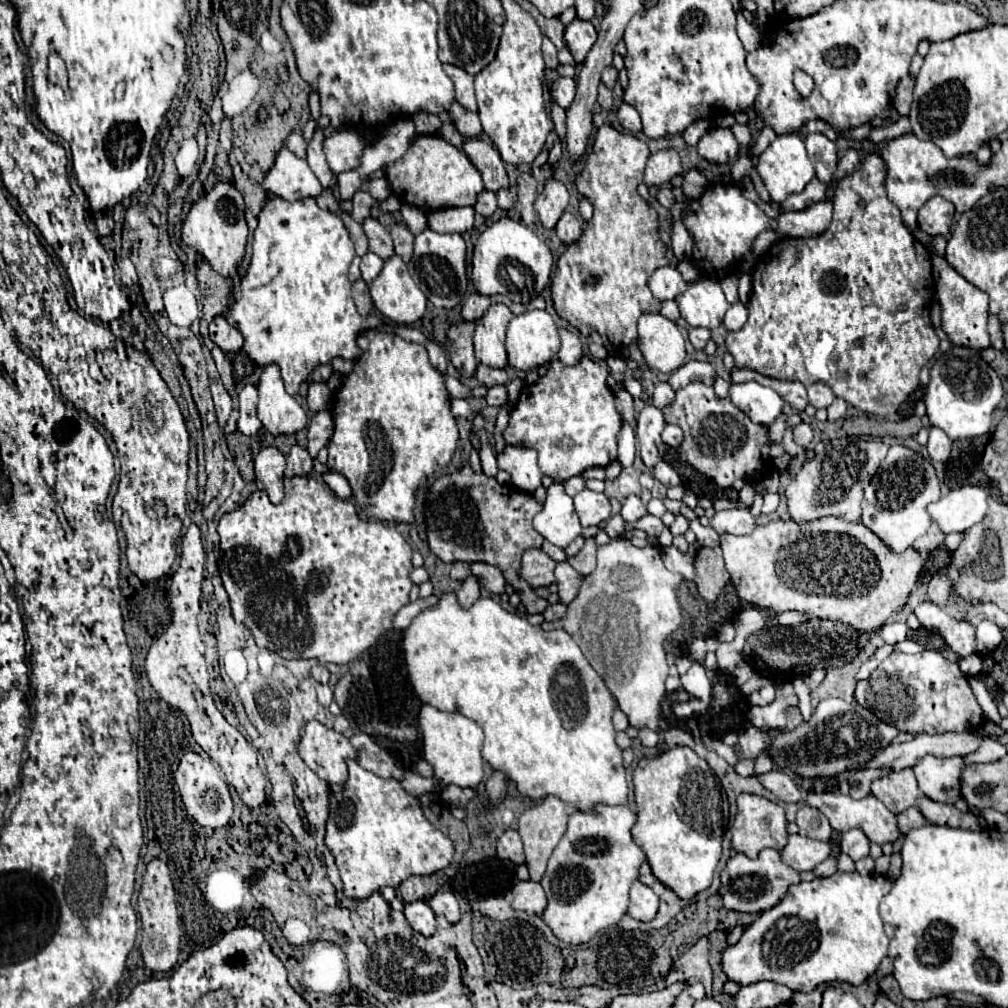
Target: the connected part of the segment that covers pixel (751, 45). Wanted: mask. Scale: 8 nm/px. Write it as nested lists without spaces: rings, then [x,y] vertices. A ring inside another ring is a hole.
[[[739,3],[736,14],[737,34],[747,52],[755,51],[761,46],[761,36],[757,28],[749,23],[743,16],[744,8]]]

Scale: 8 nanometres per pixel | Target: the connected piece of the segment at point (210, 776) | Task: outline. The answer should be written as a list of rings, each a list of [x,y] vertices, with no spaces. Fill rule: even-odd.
[[[187,751],[181,757],[179,767],[175,771],[175,783],[179,787],[179,793],[181,793],[187,813],[191,817],[195,817],[195,821],[199,825],[215,829],[215,827],[223,827],[229,823],[229,819],[233,815],[233,803],[229,797],[229,789],[227,789],[227,783],[223,779],[221,771],[209,759],[203,759],[195,751]]]

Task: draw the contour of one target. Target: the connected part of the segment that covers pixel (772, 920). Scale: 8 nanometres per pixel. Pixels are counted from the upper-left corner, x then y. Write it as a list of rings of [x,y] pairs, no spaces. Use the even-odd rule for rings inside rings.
[[[833,873],[825,879],[813,879],[811,883],[799,883],[791,887],[787,897],[775,905],[773,909],[765,911],[755,919],[749,927],[745,927],[743,937],[725,949],[721,967],[729,981],[739,985],[751,985],[757,981],[773,981],[787,985],[793,991],[809,993],[821,983],[841,981],[849,985],[865,983],[879,967],[883,957],[887,957],[889,939],[883,931],[883,921],[879,913],[881,899],[891,891],[891,881],[881,875],[861,877],[855,873]]]

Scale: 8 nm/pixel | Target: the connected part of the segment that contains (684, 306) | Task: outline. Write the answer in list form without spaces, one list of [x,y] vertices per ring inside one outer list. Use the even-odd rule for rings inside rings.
[[[711,279],[693,283],[675,301],[679,303],[681,317],[691,327],[707,327],[707,329],[719,327],[725,311],[731,307],[723,295],[721,285]]]

